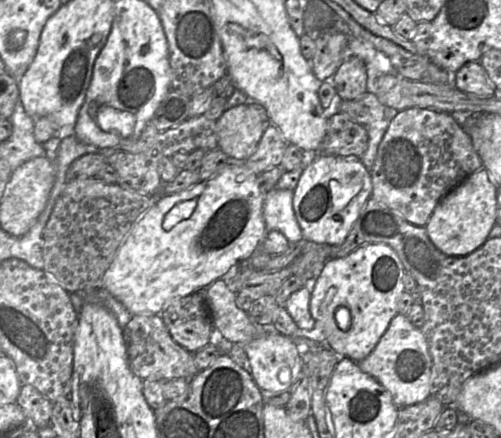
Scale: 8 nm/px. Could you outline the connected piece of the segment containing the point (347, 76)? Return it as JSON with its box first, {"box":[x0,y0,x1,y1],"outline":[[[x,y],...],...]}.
{"box":[332,57,367,100],"outline":[[[347,57],[332,77],[332,85],[340,100],[360,98],[367,92],[367,70],[358,57]]]}

